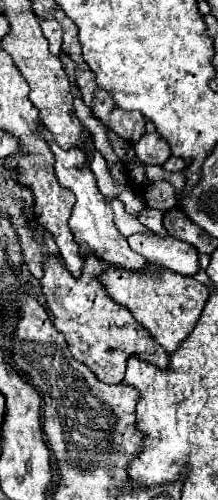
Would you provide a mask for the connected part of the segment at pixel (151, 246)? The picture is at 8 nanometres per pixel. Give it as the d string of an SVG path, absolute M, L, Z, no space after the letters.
M135 233L127 237L127 241L129 247L141 253L149 263L169 267L171 271L177 271L181 275L195 275L199 271L197 249L193 249L193 245L185 241L172 236L159 237L154 233Z

